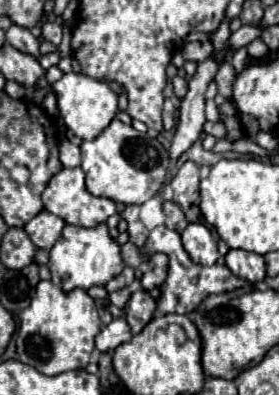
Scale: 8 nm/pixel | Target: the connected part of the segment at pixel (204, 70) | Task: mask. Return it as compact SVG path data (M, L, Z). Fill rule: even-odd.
M208 57L202 63L198 63L196 73L188 81L188 93L180 105L180 117L178 117L180 121L178 121L174 141L170 147L170 159L178 159L200 137L202 125L206 121L206 117L204 117L204 93L206 93L210 81L214 81L220 65L222 65L220 61L216 61L214 57Z

